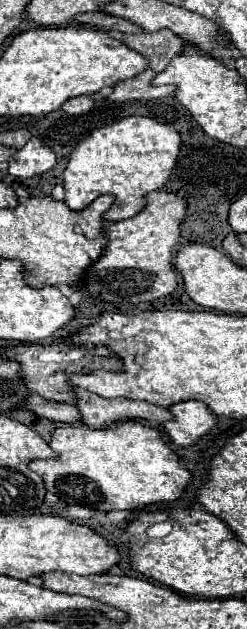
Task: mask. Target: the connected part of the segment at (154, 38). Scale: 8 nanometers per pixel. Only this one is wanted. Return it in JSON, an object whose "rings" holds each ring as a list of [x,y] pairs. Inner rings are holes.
{"rings":[[[167,28],[157,32],[141,32],[141,34],[121,34],[121,42],[141,56],[149,60],[149,66],[155,72],[161,72],[171,56],[183,52],[183,42],[177,34],[169,32]]]}

